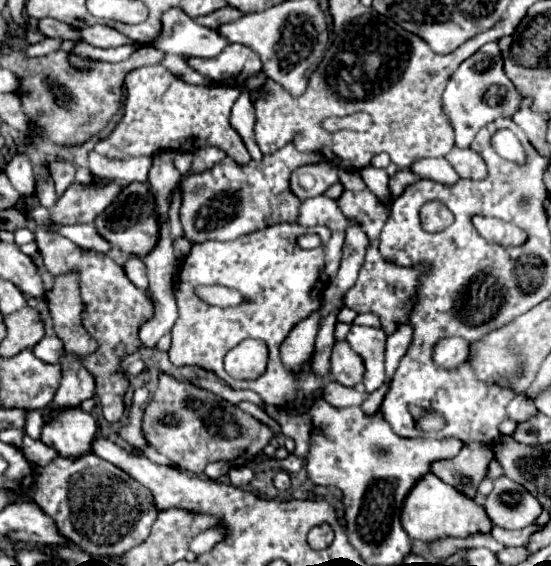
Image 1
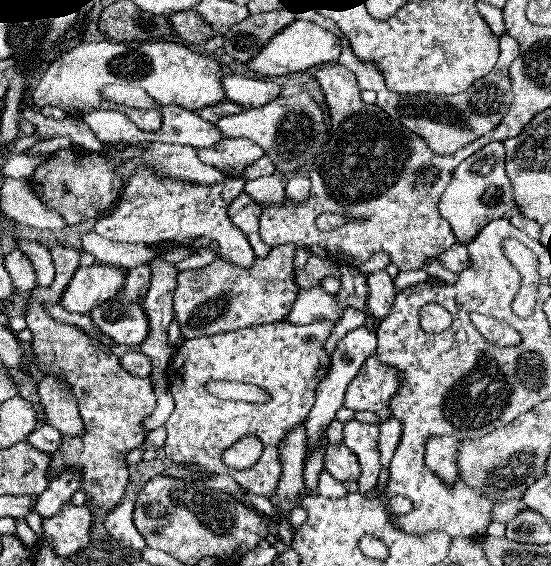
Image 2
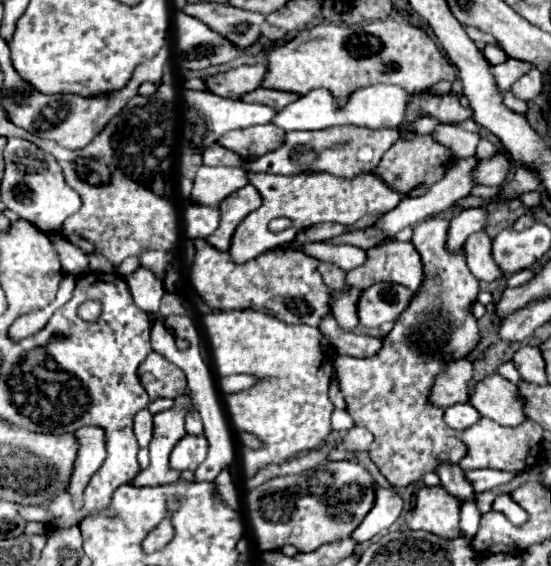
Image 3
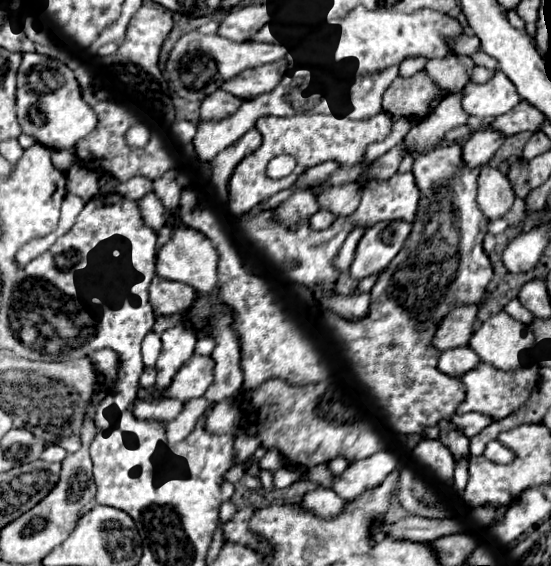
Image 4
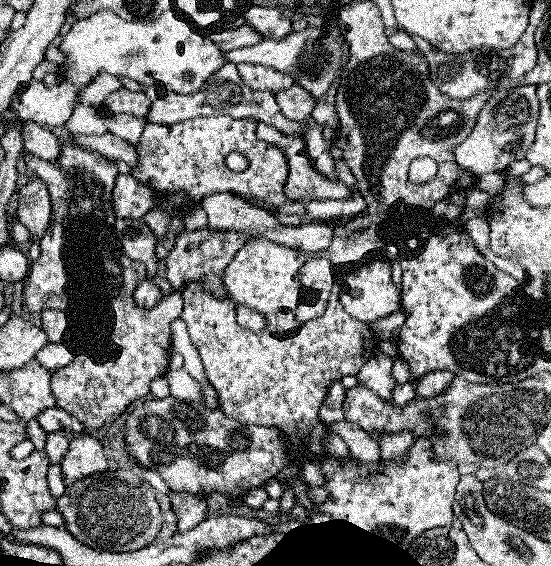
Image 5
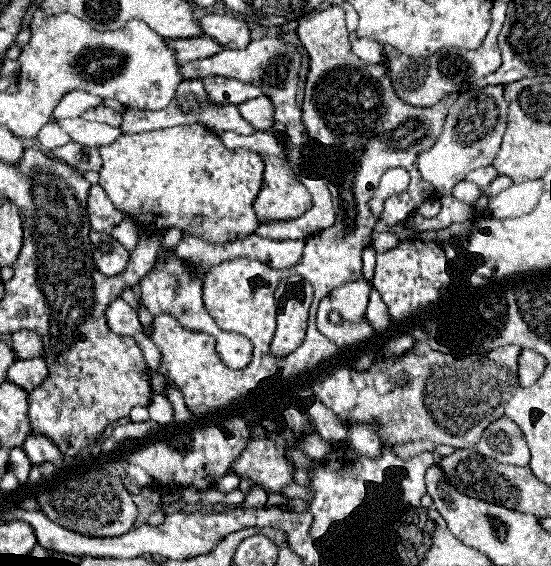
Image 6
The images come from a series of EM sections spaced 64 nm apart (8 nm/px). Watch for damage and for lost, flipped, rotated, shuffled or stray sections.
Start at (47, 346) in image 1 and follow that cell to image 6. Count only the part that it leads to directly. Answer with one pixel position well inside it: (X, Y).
(28, 374)

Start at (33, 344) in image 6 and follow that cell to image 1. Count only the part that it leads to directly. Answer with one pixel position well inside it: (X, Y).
(63, 304)

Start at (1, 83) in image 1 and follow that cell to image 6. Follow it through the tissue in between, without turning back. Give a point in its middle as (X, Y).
(72, 105)

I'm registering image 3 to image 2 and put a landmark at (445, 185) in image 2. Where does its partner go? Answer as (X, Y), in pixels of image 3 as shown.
(66, 178)

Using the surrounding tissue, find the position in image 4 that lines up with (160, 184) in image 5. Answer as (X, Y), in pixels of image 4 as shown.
(364, 182)

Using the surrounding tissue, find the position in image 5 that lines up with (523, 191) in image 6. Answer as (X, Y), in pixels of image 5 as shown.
(550, 182)

